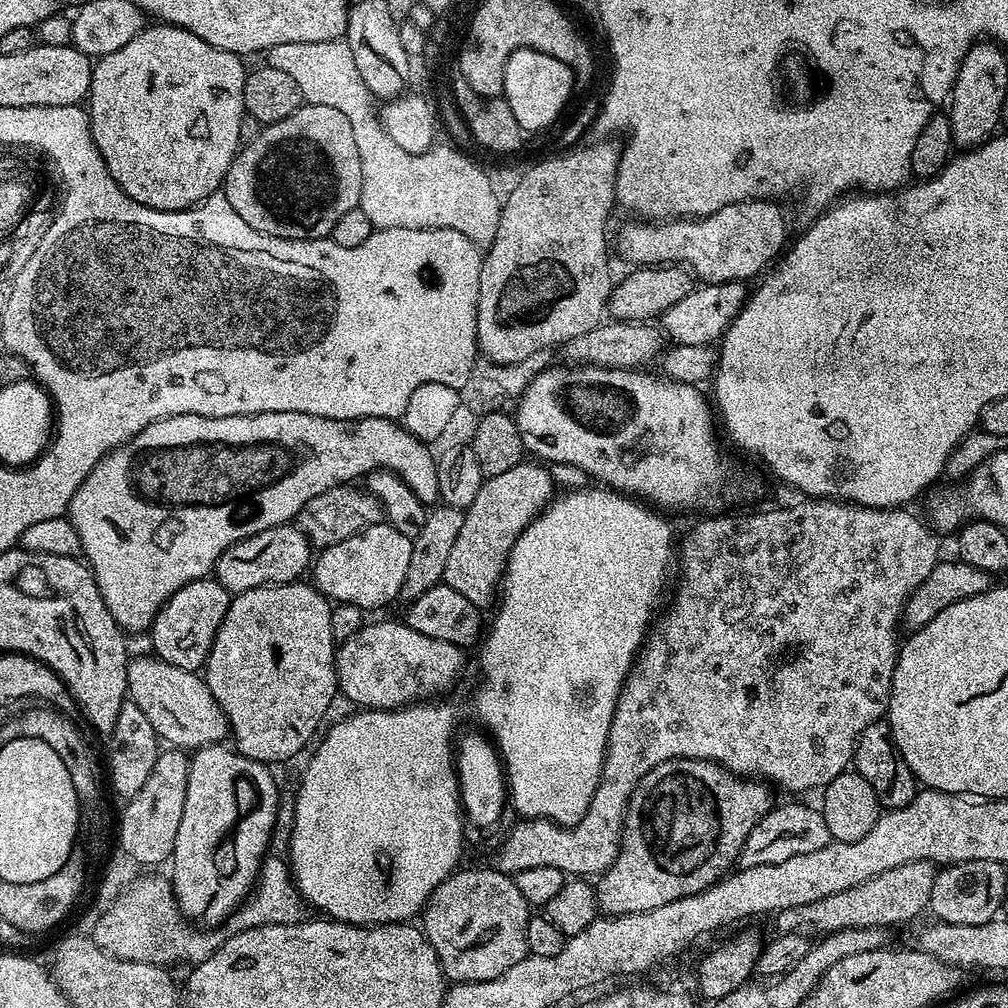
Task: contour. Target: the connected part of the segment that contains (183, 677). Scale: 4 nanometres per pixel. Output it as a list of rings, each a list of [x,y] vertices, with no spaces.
[[[155,655],[140,656],[128,662],[128,696],[150,718],[157,736],[165,745],[181,750],[204,748],[208,744],[218,744],[229,735],[228,719],[222,714],[222,706],[214,702],[210,686],[206,686],[199,671],[182,670],[170,666]]]

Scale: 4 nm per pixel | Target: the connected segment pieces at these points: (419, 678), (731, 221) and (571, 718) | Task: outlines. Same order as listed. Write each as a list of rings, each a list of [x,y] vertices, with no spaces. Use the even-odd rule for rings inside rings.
[[[376,620],[365,623],[354,638],[343,641],[336,649],[336,683],[341,697],[345,696],[350,703],[364,710],[391,710],[407,708],[409,704],[428,702],[433,697],[440,698],[443,692],[452,688],[452,683],[460,676],[464,668],[465,649],[456,644],[442,642],[438,638],[426,638],[426,634],[418,634],[418,630],[410,630],[410,626],[396,620]]]
[[[775,199],[740,200],[736,204],[722,206],[722,210],[718,210],[713,216],[673,218],[667,222],[632,222],[636,224],[630,224],[624,230],[624,256],[632,266],[682,262],[683,267],[689,269],[697,281],[706,284],[721,284],[731,280],[748,282],[751,276],[759,277],[785,251],[789,243],[788,220],[776,204],[779,203]]]
[[[592,486],[596,488],[580,488],[577,492],[568,492],[565,496],[557,495],[555,499],[549,503],[548,507],[540,513],[536,519],[529,522],[524,527],[524,532],[517,538],[512,547],[512,552],[508,556],[508,566],[504,573],[502,581],[502,591],[498,596],[498,605],[500,609],[496,612],[496,617],[492,620],[492,625],[487,625],[486,631],[483,633],[482,639],[479,641],[480,648],[480,689],[476,692],[472,704],[476,707],[476,716],[482,723],[488,727],[487,735],[494,741],[495,747],[498,749],[498,755],[503,763],[503,770],[506,773],[506,784],[510,789],[510,804],[513,809],[516,808],[524,818],[547,818],[555,823],[571,826],[576,824],[585,814],[590,806],[590,802],[594,798],[594,790],[600,781],[602,774],[602,766],[604,765],[604,755],[608,749],[608,731],[612,722],[612,715],[616,710],[616,703],[620,698],[620,692],[624,689],[624,683],[627,682],[629,674],[632,673],[634,661],[637,659],[638,653],[644,647],[645,639],[654,623],[654,617],[657,615],[656,607],[660,604],[660,599],[664,596],[664,587],[668,584],[668,567],[674,564],[674,548],[672,552],[672,524],[667,515],[663,511],[657,510],[655,507],[649,506],[647,503],[641,502],[639,499],[633,498],[625,493],[616,491],[615,488],[607,486]]]

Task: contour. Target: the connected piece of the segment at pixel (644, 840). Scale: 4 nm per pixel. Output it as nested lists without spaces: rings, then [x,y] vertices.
[[[671,760],[662,762],[638,782],[634,794],[628,803],[628,809],[624,815],[624,833],[620,836],[620,853],[616,861],[610,865],[608,871],[599,877],[596,889],[596,903],[601,913],[610,916],[625,916],[626,914],[638,914],[646,910],[654,910],[654,906],[666,906],[666,902],[678,902],[678,898],[686,898],[690,894],[698,894],[706,890],[717,880],[724,879],[733,871],[734,865],[740,859],[740,851],[754,826],[773,807],[774,800],[770,793],[769,785],[756,778],[745,778],[734,772],[728,772],[720,764],[711,764],[709,760]]]

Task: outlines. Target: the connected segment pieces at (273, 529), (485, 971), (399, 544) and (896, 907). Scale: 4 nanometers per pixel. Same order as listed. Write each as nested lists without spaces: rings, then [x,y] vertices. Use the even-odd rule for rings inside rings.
[[[295,523],[270,526],[270,530],[262,530],[250,538],[246,538],[237,544],[231,544],[218,558],[214,569],[215,580],[222,585],[229,594],[245,592],[251,588],[263,588],[266,584],[294,584],[301,579],[300,576],[309,571],[314,560],[314,549],[309,544],[306,534]]]
[[[464,866],[446,877],[424,905],[422,931],[430,946],[434,946],[434,954],[438,954],[438,962],[445,977],[452,982],[469,984],[497,980],[499,976],[506,974],[506,970],[510,970],[510,966],[522,962],[524,957],[529,955],[526,942],[529,919],[530,905],[526,898],[522,898],[522,894],[518,894],[516,881],[509,873],[498,872],[492,866]]]
[[[381,522],[338,542],[334,546],[323,549],[315,557],[310,568],[310,580],[323,596],[336,604],[353,604],[365,610],[380,608],[399,597],[402,582],[406,578],[406,569],[410,567],[410,550],[412,537],[402,534],[387,522]]]
[[[930,860],[894,866],[894,870],[886,870],[870,878],[870,882],[862,882],[862,886],[850,886],[850,890],[842,890],[842,894],[830,894],[830,898],[818,898],[818,902],[806,902],[806,906],[790,906],[790,910],[775,913],[775,931],[819,938],[851,928],[891,929],[891,924],[904,924],[928,908],[930,890],[934,890],[937,871],[937,865]]]

